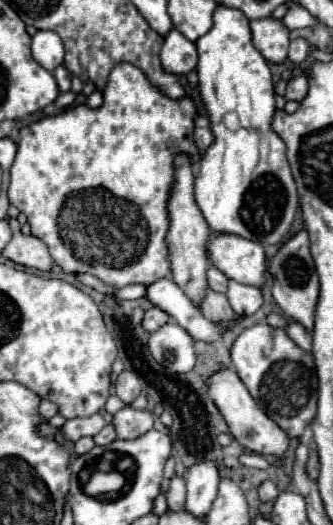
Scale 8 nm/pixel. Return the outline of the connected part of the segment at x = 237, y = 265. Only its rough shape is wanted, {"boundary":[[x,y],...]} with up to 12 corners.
{"boundary":[[212,233],[208,255],[228,279],[266,281],[266,253],[256,241]]}

